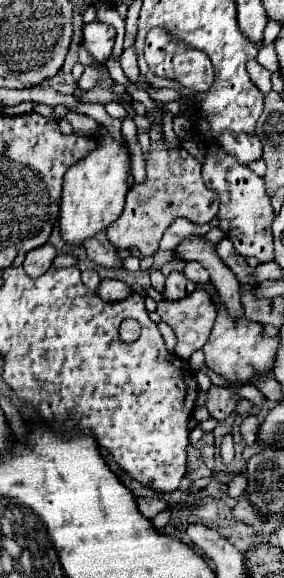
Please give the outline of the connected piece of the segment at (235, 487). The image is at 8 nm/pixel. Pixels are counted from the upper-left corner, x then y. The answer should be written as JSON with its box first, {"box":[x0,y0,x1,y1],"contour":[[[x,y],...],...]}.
{"box":[228,475,246,501],"contour":[[[242,475],[228,479],[228,495],[234,497],[236,501],[244,497],[244,487],[246,487],[246,483],[244,483],[244,477]]]}

